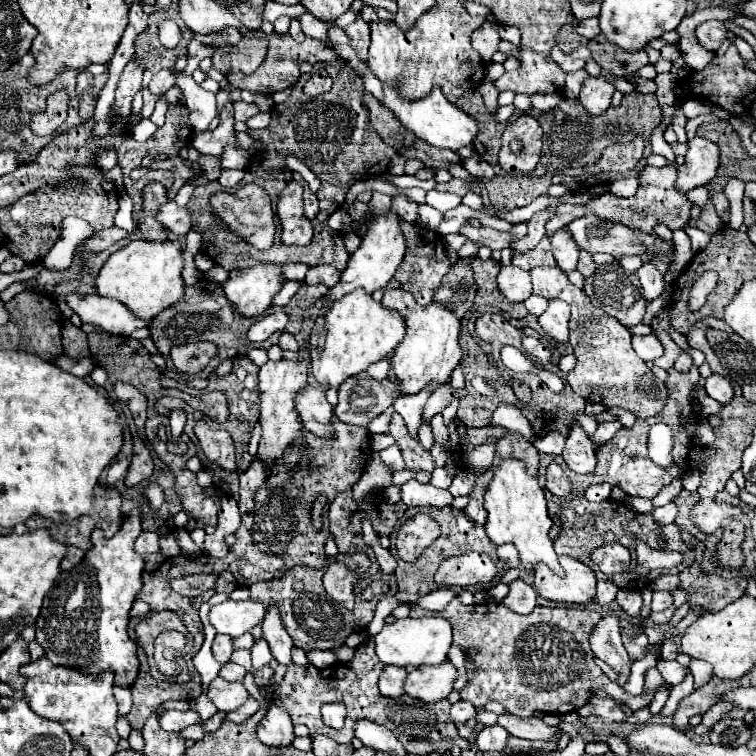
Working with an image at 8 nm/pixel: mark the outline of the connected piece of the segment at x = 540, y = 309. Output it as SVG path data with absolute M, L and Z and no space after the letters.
M532 295L528 301L524 301L524 305L526 305L528 313L532 313L532 315L540 317L540 315L546 311L546 305L548 305L548 301L544 301L544 299L540 299L540 297Z

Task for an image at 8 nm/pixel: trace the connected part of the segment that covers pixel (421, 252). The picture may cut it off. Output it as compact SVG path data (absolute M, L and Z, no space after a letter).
M408 223L408 235L406 237L406 255L400 263L400 273L394 275L394 279L400 283L400 289L404 291L410 291L414 295L414 299L426 307L432 297L434 297L434 289L440 285L440 279L448 273L450 269L450 259L448 259L448 251L446 251L446 245L442 241L442 237L436 233L436 231L430 231L422 225L416 225L416 223Z

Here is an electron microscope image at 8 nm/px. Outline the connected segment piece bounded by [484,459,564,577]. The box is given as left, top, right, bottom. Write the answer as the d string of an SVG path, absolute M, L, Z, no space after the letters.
M504 459L500 469L494 471L494 479L484 497L484 509L488 511L486 535L494 545L512 543L520 553L520 561L524 571L534 571L536 565L548 565L558 577L564 577L564 569L558 563L558 555L554 553L552 539L548 537L552 519L546 511L544 491L538 485L538 479L528 477L524 463L520 459Z

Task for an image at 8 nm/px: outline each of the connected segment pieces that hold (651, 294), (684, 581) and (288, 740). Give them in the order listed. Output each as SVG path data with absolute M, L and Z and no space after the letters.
M646 261L638 271L636 271L636 277L644 289L644 297L646 299L656 299L662 291L664 291L664 279L662 279L662 273L656 269L654 263Z
M700 563L686 567L678 579L680 589L688 593L690 607L702 607L700 615L724 609L728 603L744 597L748 587L748 581L742 577L728 580L714 575L702 575Z
M270 705L266 717L258 725L258 739L268 747L286 747L294 741L294 725L290 715L278 705Z

